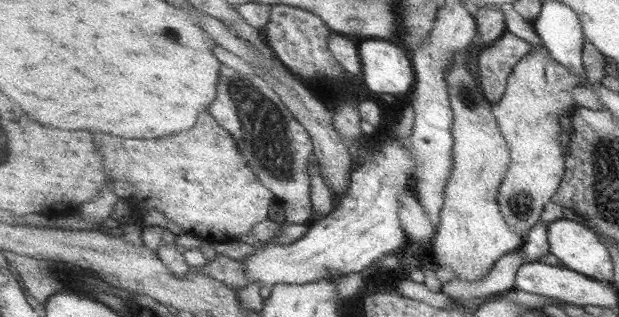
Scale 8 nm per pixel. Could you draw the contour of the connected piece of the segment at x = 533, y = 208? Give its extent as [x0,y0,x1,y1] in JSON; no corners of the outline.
[494,44,587,239]

